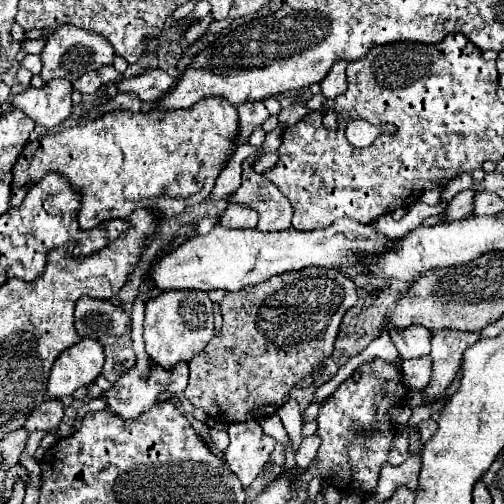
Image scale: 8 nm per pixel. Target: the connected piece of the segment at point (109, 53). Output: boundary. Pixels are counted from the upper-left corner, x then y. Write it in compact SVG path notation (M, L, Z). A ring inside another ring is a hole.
M60 26L56 32L52 32L46 40L44 50L40 52L42 60L42 72L40 78L44 82L50 82L54 78L64 78L68 82L74 82L86 72L92 72L104 64L112 64L114 60L114 48L96 32L88 32L76 26Z

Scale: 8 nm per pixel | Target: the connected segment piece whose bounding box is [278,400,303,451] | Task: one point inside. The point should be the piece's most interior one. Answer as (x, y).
(290, 413)

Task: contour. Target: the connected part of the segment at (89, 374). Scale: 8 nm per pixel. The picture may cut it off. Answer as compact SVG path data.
M82 338L72 348L64 350L54 366L48 380L48 396L62 398L70 396L80 386L92 382L104 366L104 346L100 340Z

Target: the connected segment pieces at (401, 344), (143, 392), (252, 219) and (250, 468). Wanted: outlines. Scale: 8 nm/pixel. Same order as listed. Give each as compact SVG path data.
M412 324L408 328L390 328L390 338L402 358L418 358L430 354L430 336L426 328Z
M150 290L148 294L140 294L134 300L132 306L132 340L134 340L134 354L136 354L136 366L132 370L128 370L126 374L122 374L110 388L110 392L104 392L104 400L108 410L112 410L114 414L118 414L124 420L138 420L144 412L148 412L160 398L160 394L168 392L174 396L180 396L188 384L188 364L180 362L176 368L172 370L164 370L158 364L154 364L150 360L150 356L144 350L144 338L142 338L142 320L144 320L144 302L152 296L156 296L156 290Z
M230 204L224 214L218 218L220 226L224 228L256 228L256 212L250 208L242 208L236 204Z
M256 420L230 424L228 434L230 446L224 452L224 460L246 488L262 472L276 446L276 440L264 434L262 426Z

